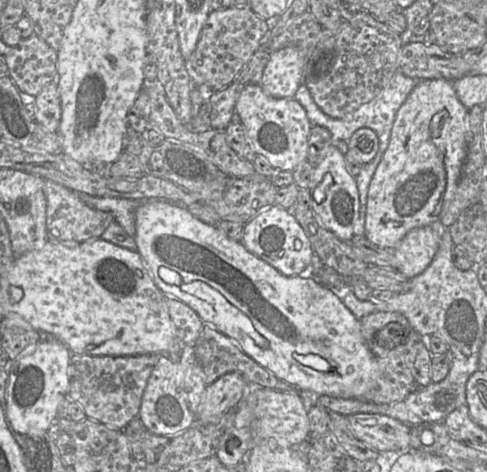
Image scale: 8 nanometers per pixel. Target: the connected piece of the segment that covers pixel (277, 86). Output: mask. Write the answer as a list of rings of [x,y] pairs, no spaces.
[[[288,46],[274,51],[263,71],[263,91],[274,98],[294,98],[303,84],[304,67],[304,52],[298,47]]]

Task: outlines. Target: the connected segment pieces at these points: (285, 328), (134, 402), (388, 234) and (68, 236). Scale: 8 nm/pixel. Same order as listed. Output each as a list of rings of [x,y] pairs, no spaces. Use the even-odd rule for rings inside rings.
[[[148,199],[140,204],[135,211],[133,237],[136,252],[164,296],[182,301],[204,323],[234,341],[257,364],[300,389],[306,396],[357,399],[375,387],[375,359],[363,339],[360,320],[315,276],[281,274],[247,251],[241,242],[226,237],[217,225],[204,223],[186,207],[166,200]]]
[[[71,354],[68,397],[77,402],[86,418],[112,429],[123,430],[138,416],[147,380],[161,354],[91,356]]]
[[[436,78],[417,83],[396,113],[389,145],[369,185],[365,237],[370,242],[393,250],[410,230],[440,221],[454,199],[466,158],[467,126],[468,109],[459,101],[452,81]]]
[[[43,179],[43,191],[46,197],[46,227],[48,239],[63,243],[81,243],[100,238],[101,234],[112,222],[108,212],[90,207],[83,202],[78,193],[49,179]]]

